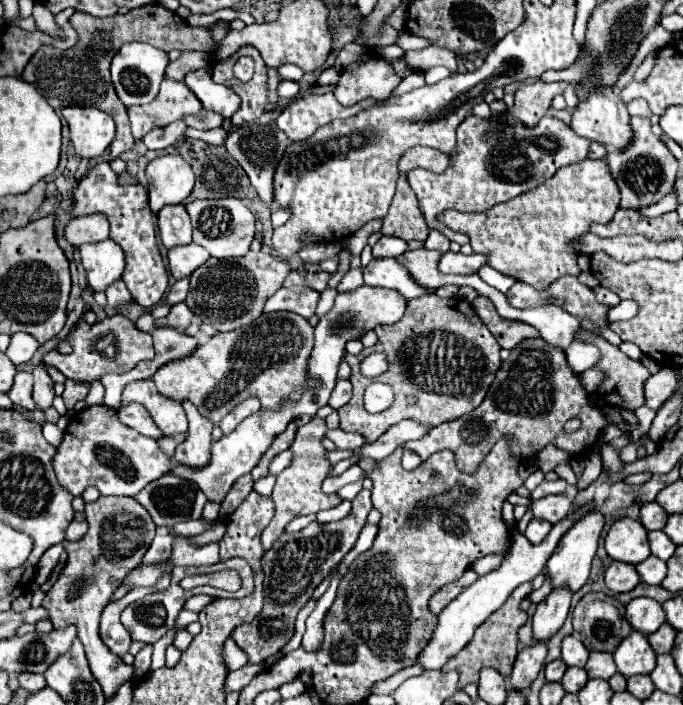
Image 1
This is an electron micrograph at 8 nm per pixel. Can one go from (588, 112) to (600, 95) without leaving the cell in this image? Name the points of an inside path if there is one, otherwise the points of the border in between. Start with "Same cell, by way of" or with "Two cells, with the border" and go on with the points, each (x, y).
Same cell, by way of (598, 106)

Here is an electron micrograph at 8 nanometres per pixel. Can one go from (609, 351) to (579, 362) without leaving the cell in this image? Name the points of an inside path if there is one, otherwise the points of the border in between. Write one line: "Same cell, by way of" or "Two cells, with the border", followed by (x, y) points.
Two cells, with the border (573, 341), (585, 342), (586, 344), (591, 344), (598, 348), (598, 350), (601, 352), (601, 360), (598, 360), (598, 363), (595, 365), (595, 367)

